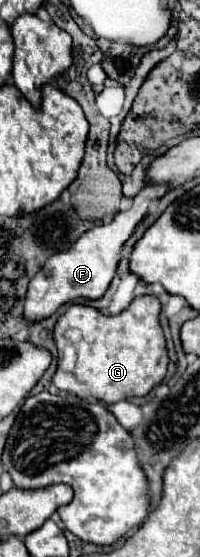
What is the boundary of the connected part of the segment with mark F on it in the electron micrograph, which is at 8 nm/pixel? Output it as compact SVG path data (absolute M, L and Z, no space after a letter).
M148 184L144 186L134 198L132 206L124 212L118 212L116 218L110 224L98 224L84 232L68 250L56 252L48 258L48 262L42 266L42 270L30 280L26 300L24 300L24 320L30 324L42 322L48 316L52 316L62 304L74 302L78 298L86 300L98 300L104 296L108 284L114 278L116 266L120 262L120 252L126 244L126 240L132 236L136 224L146 216L148 206L152 200L162 198L170 190L170 184Z

